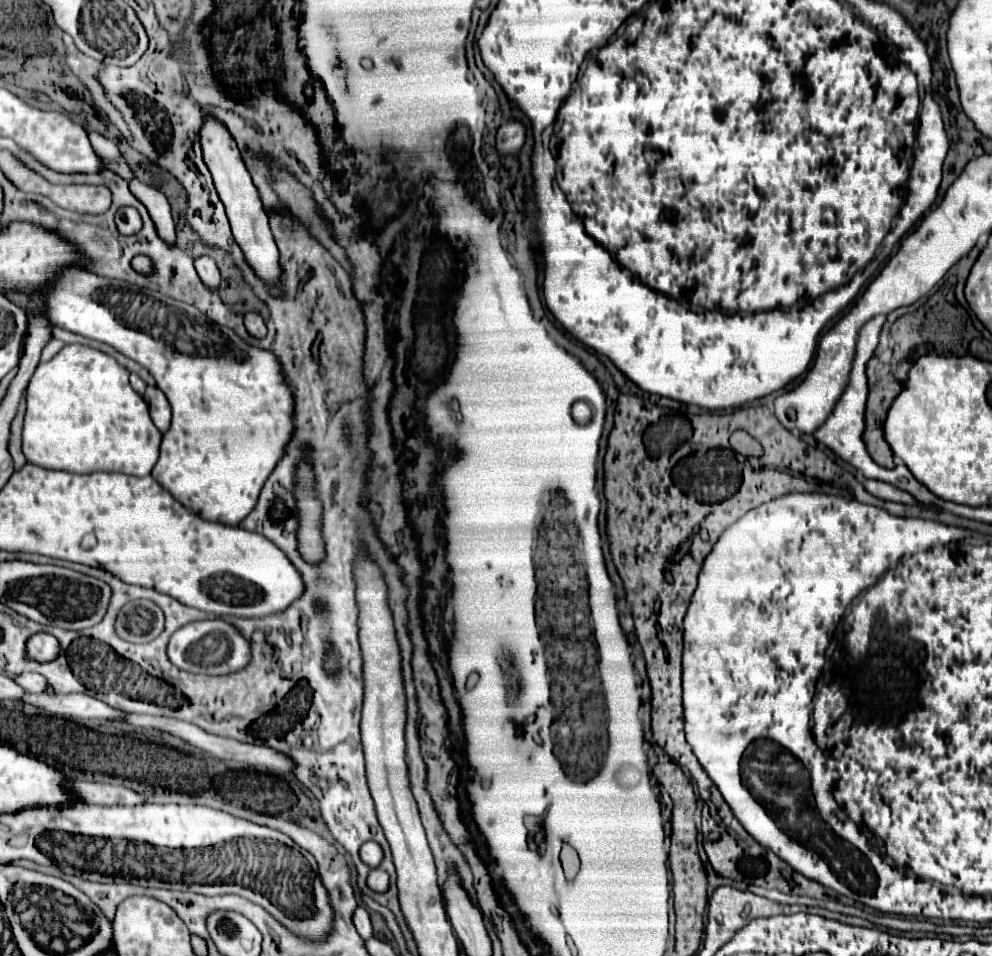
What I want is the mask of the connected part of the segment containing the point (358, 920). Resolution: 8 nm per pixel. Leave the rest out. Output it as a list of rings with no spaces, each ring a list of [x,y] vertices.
[[[357,906],[355,908],[355,914],[353,914],[353,922],[355,922],[355,930],[359,930],[359,936],[363,940],[371,938],[373,936],[373,928],[371,928],[371,920],[369,920],[369,914],[363,906]]]

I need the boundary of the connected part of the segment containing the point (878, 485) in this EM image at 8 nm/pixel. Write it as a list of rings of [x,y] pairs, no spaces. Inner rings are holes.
[[[863,480],[863,486],[865,486],[865,490],[867,490],[869,494],[873,494],[875,498],[891,500],[891,502],[901,502],[901,504],[915,504],[915,500],[913,500],[907,492],[895,488],[895,486],[891,486],[891,484],[887,484],[887,482]]]

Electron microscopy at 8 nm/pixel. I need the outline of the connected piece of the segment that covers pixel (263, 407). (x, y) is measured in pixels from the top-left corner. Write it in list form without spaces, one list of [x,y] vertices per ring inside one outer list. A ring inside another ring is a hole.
[[[63,268],[61,276],[49,286],[49,288],[43,288],[41,292],[33,292],[33,294],[25,294],[25,292],[5,292],[5,296],[15,302],[15,306],[23,308],[23,310],[43,310],[45,316],[49,318],[49,322],[53,326],[59,326],[63,330],[69,330],[69,332],[75,332],[75,334],[81,334],[85,338],[91,338],[91,340],[99,340],[99,342],[105,342],[109,346],[113,346],[115,350],[119,350],[121,354],[125,354],[127,358],[133,358],[135,362],[139,362],[143,368],[147,368],[151,372],[151,376],[155,378],[159,390],[167,396],[169,404],[171,404],[171,410],[173,410],[173,420],[171,420],[171,426],[169,430],[163,434],[163,442],[161,442],[161,456],[151,472],[151,476],[163,486],[167,488],[181,504],[185,504],[187,508],[191,508],[193,512],[197,512],[201,518],[205,520],[211,520],[211,522],[221,522],[221,524],[231,524],[231,526],[237,526],[257,504],[257,498],[259,498],[259,492],[265,484],[265,480],[269,478],[269,474],[273,472],[273,468],[277,466],[279,458],[283,456],[285,452],[285,446],[291,438],[291,432],[293,432],[293,418],[291,418],[291,410],[293,410],[293,396],[289,392],[289,388],[283,384],[283,378],[281,378],[281,366],[277,362],[277,358],[267,352],[267,350],[257,350],[257,348],[251,348],[247,346],[245,342],[239,340],[239,336],[225,328],[225,326],[219,326],[219,324],[213,324],[213,322],[207,322],[203,318],[201,312],[197,312],[193,306],[185,304],[185,302],[177,302],[173,298],[167,298],[167,296],[161,296],[159,292],[153,292],[153,290],[147,290],[147,288],[139,288],[135,284],[127,284],[123,280],[111,280],[111,278],[103,278],[103,276],[97,276],[89,270],[83,270],[83,268]],[[157,308],[167,308],[167,316],[159,316],[157,314]]]

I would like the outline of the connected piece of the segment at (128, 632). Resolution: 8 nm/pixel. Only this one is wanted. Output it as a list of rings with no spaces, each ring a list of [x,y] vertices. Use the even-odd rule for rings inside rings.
[[[133,600],[121,608],[115,632],[125,642],[145,644],[163,632],[163,612],[149,600]]]

